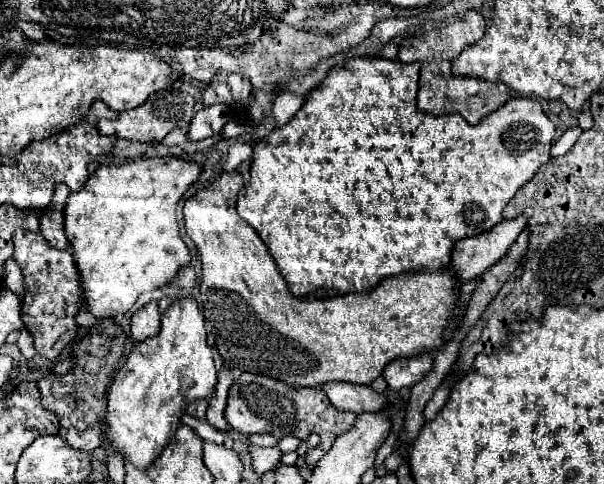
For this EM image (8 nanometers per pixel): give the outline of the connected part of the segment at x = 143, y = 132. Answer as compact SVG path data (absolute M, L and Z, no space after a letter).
M173 89L157 91L143 105L129 109L129 111L123 111L115 121L101 119L99 133L111 135L117 139L129 139L129 141L161 141L173 127L187 131L187 125L193 117L193 105L195 105L195 99L189 93L173 91Z

